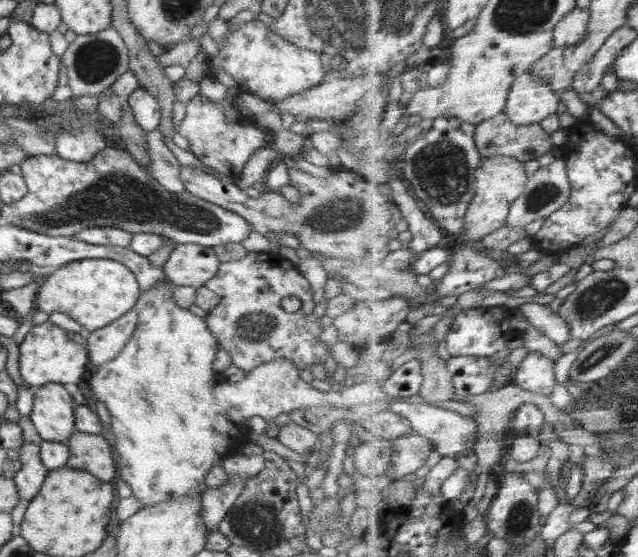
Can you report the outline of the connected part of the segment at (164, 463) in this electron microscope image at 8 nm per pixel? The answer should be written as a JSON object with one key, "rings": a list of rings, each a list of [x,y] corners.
{"rings":[[[168,280],[160,287],[141,290],[140,298],[133,308],[138,313],[138,324],[134,328],[125,348],[112,361],[96,369],[90,387],[100,401],[104,401],[111,415],[109,426],[120,461],[116,463],[121,479],[130,485],[133,495],[143,506],[154,506],[162,502],[200,494],[207,488],[207,471],[228,457],[227,453],[238,451],[238,434],[247,417],[276,418],[280,413],[291,413],[294,409],[314,407],[346,408],[350,413],[364,409],[379,408],[386,396],[383,391],[382,371],[375,365],[369,371],[345,378],[341,388],[328,392],[313,389],[299,377],[298,368],[289,359],[275,359],[258,365],[237,384],[218,384],[212,364],[219,347],[214,334],[204,320],[187,309],[182,309],[172,299],[172,283]]]}

